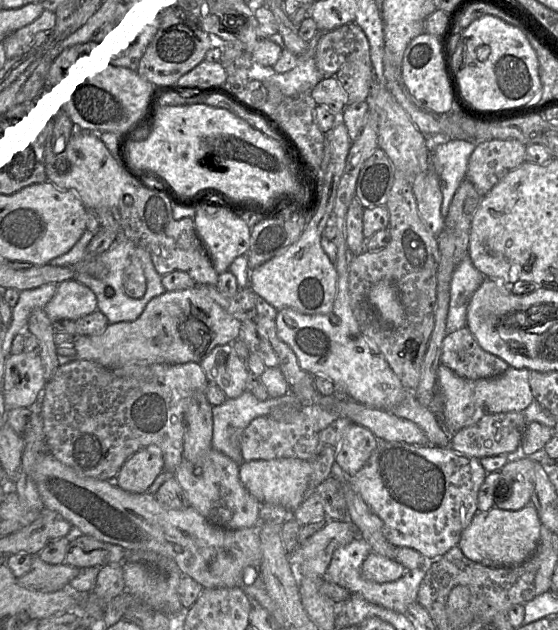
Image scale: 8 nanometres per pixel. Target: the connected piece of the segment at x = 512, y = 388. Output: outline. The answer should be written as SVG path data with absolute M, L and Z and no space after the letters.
M440 365L437 371L437 391L440 392L443 402L441 424L450 434L454 434L472 426L488 414L523 412L535 400L529 378L530 370L510 367L494 378L470 380Z

